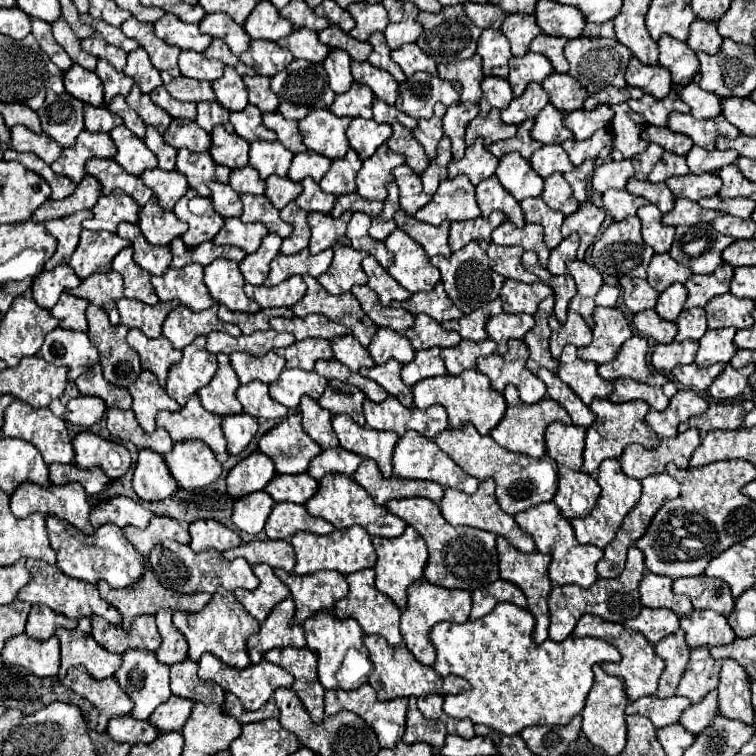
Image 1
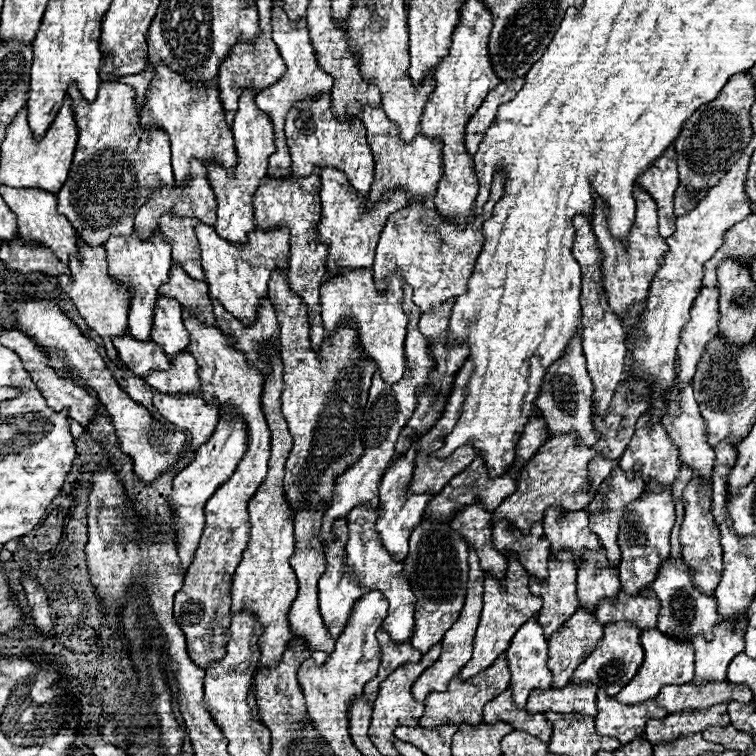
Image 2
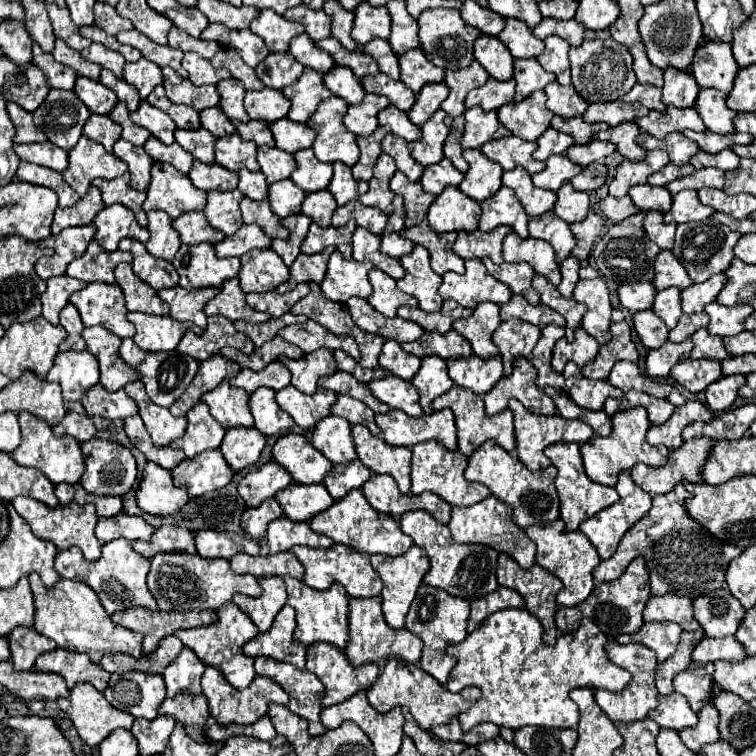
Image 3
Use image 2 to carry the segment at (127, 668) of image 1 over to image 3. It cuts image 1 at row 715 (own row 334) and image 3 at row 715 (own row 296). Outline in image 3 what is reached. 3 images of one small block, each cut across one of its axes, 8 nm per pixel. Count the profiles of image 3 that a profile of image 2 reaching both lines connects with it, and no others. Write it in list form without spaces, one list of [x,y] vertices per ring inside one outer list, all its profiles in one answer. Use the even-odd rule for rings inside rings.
[[[140,670],[114,672],[104,696],[114,708],[128,712],[134,718],[154,720],[160,704],[166,698],[166,684],[162,674]]]

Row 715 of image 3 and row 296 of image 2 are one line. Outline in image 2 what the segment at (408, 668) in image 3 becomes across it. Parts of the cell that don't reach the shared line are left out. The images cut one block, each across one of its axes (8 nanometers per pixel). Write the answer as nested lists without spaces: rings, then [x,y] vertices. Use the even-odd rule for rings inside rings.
[[[496,174],[496,180],[492,182],[490,190],[490,200],[484,204],[484,212],[472,218],[472,222],[462,230],[450,224],[448,220],[440,218],[436,210],[426,204],[408,204],[400,212],[394,212],[388,218],[388,224],[384,226],[384,232],[376,248],[376,258],[372,268],[376,290],[384,292],[392,276],[402,278],[406,284],[412,286],[414,290],[412,300],[420,308],[420,314],[430,312],[440,302],[448,302],[452,298],[466,294],[476,258],[484,246],[484,234],[476,230],[482,230],[484,220],[492,216],[492,210],[502,196],[502,186],[504,186],[504,176]]]

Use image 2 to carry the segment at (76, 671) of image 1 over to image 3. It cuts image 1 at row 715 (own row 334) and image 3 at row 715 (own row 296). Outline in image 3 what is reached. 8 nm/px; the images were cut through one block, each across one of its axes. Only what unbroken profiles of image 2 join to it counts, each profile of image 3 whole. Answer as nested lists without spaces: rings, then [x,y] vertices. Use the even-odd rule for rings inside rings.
[[[80,682],[70,690],[68,716],[80,738],[88,746],[98,746],[116,728],[132,728],[134,718],[112,708],[112,704],[92,684]]]

